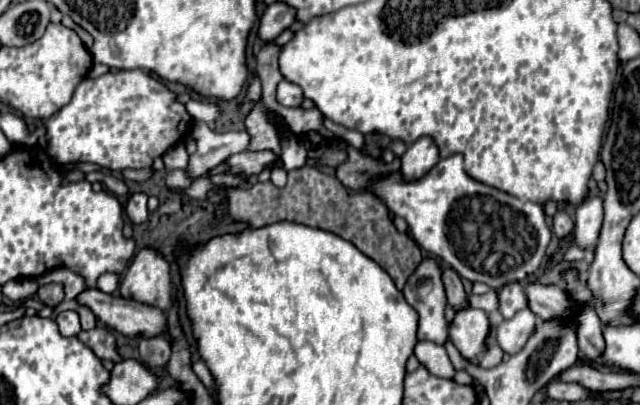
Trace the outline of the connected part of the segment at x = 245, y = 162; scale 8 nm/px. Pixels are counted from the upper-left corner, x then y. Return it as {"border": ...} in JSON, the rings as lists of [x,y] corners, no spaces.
{"border":[[[269,150],[237,152],[229,158],[225,158],[225,164],[229,166],[231,174],[247,174],[247,176],[257,176],[265,168],[269,168],[269,170],[283,168],[281,156],[277,156],[275,152],[269,152]]]}

